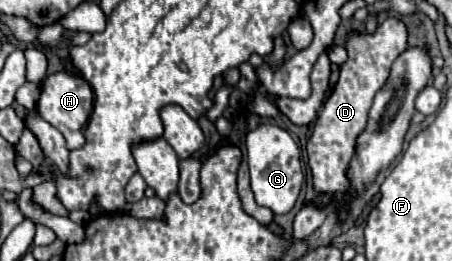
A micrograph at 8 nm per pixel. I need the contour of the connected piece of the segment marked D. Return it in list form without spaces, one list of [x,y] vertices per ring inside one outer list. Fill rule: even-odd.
[[[387,17],[375,33],[351,31],[345,37],[347,61],[339,67],[339,81],[325,101],[313,125],[311,139],[307,141],[309,167],[313,175],[313,189],[317,193],[341,193],[351,185],[349,163],[355,155],[357,137],[367,127],[367,115],[373,105],[375,93],[385,85],[391,63],[407,49],[407,29],[397,17]]]

